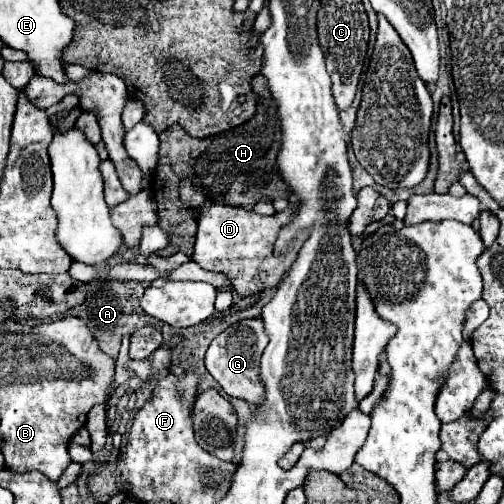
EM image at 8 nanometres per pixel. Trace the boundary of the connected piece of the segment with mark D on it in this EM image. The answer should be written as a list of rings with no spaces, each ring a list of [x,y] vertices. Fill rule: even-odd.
[[[190,181],[180,183],[180,197],[186,207],[196,207],[198,211],[198,233],[196,233],[196,251],[192,259],[206,271],[218,271],[232,279],[232,287],[240,297],[250,297],[266,289],[274,289],[282,275],[294,261],[294,251],[288,251],[280,257],[274,255],[274,241],[280,227],[290,219],[290,213],[280,211],[272,217],[258,215],[232,205],[212,203],[204,199],[202,193],[194,191]],[[182,189],[188,189],[182,193]]]

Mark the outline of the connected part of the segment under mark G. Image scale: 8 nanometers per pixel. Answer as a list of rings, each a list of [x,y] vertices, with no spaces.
[[[242,319],[238,323],[228,325],[220,335],[216,335],[216,339],[212,339],[206,351],[206,369],[228,395],[240,397],[252,405],[258,405],[262,403],[262,397],[264,397],[264,387],[258,379],[258,365],[266,345],[268,345],[268,337],[264,333],[262,321]]]

